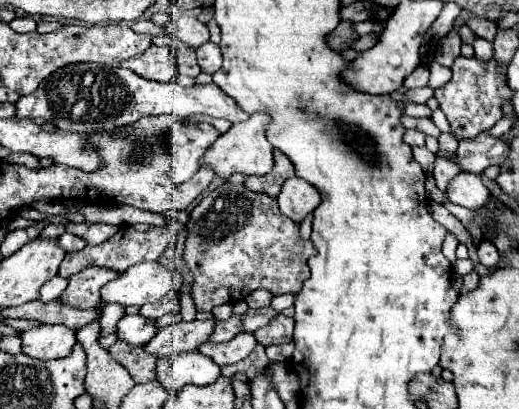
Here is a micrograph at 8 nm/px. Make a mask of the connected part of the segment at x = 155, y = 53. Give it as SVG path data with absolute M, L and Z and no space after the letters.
M151 45L147 53L141 53L139 57L131 57L121 65L153 81L173 81L177 75L177 57L175 57L175 49L171 47Z

